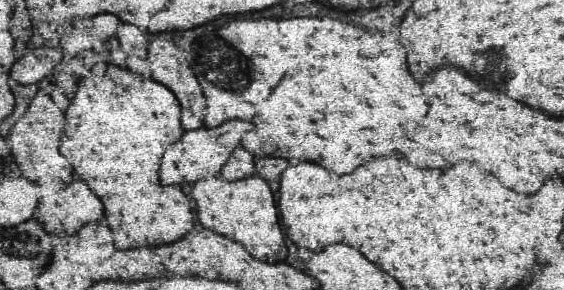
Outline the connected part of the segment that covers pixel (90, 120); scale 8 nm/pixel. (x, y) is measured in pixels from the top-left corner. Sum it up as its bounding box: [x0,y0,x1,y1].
[58,64,194,248]

